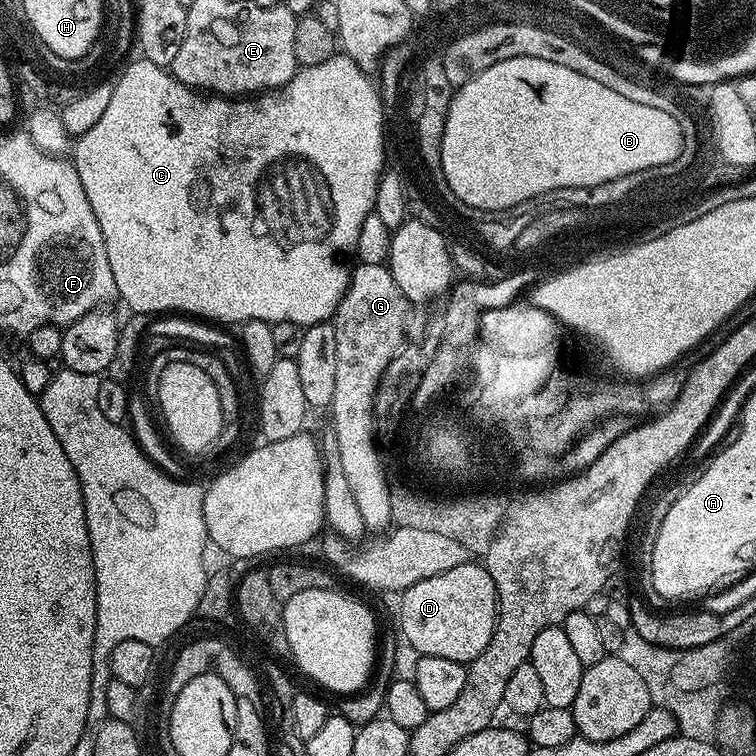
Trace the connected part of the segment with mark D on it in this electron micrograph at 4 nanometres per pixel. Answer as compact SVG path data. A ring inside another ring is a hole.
M469 562L446 574L434 574L434 578L405 588L399 600L400 632L420 656L450 658L450 662L467 666L486 650L486 642L494 634L496 587L483 563Z

